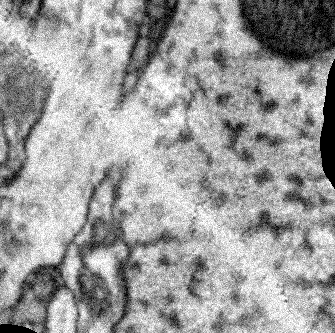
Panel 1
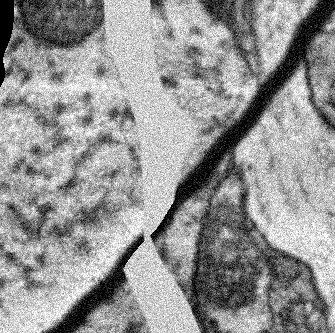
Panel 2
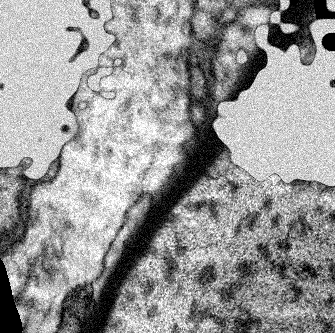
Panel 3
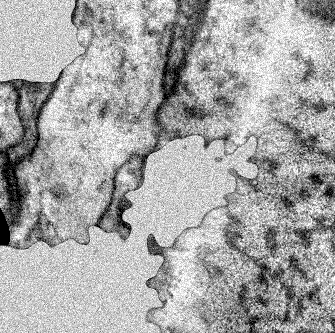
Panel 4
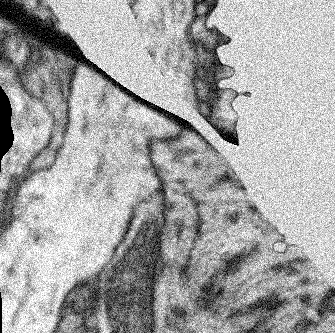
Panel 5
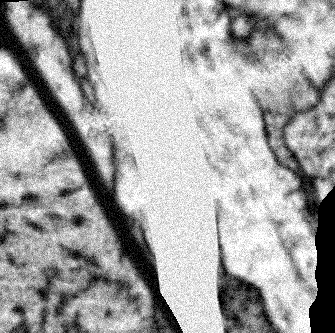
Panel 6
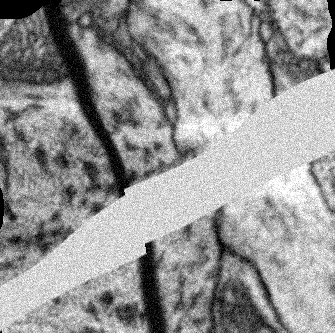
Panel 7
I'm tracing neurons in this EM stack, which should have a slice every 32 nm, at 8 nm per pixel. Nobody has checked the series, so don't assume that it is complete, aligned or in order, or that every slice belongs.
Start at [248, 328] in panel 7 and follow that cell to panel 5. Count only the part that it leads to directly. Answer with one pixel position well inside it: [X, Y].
[126, 297]

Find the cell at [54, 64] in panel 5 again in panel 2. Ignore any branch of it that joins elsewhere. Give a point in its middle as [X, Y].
[326, 55]

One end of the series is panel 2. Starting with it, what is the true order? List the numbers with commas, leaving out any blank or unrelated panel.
2, 6, 5, 7, 3, 4, 1

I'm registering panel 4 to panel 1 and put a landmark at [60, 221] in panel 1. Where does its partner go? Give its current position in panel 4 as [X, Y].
[88, 202]

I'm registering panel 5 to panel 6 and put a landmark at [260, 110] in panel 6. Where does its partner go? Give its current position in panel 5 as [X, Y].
[69, 101]

